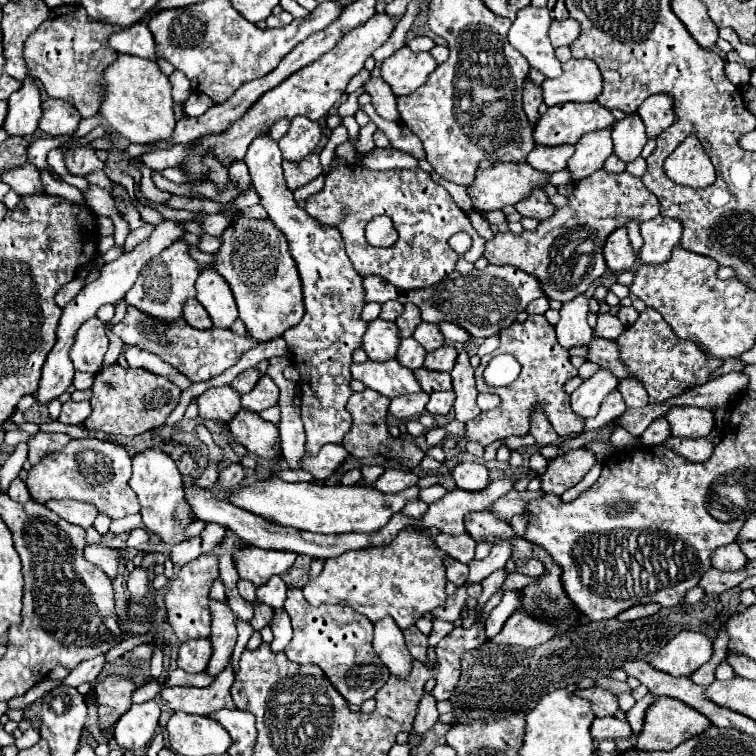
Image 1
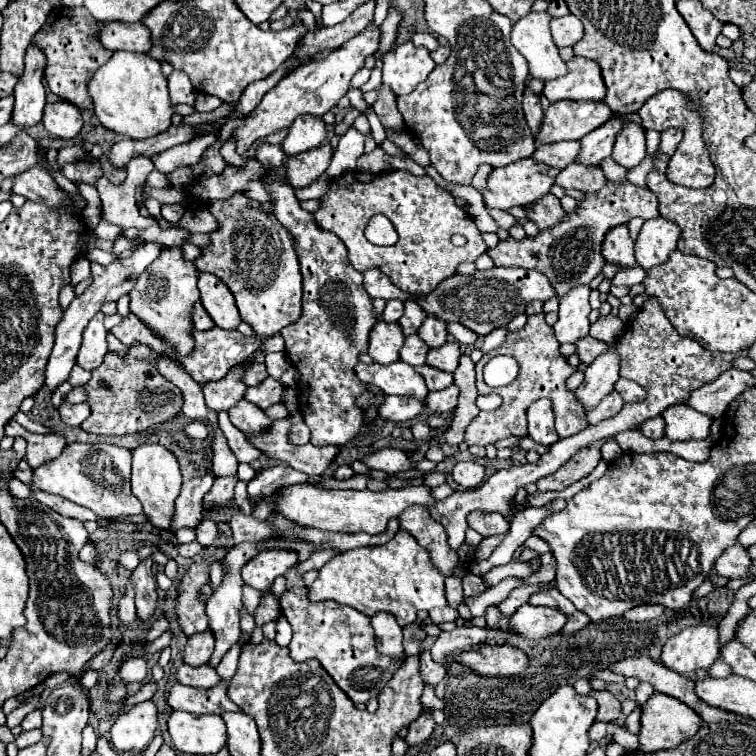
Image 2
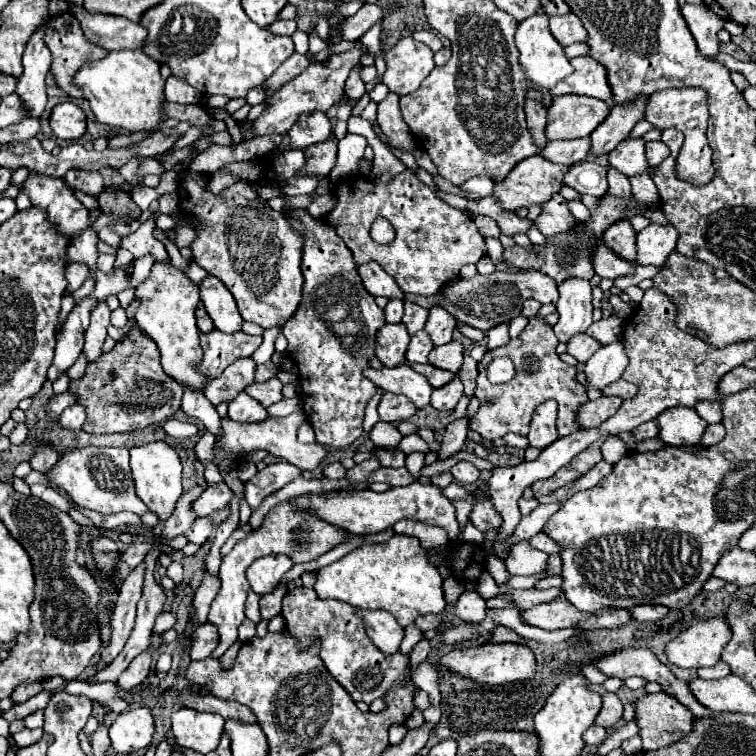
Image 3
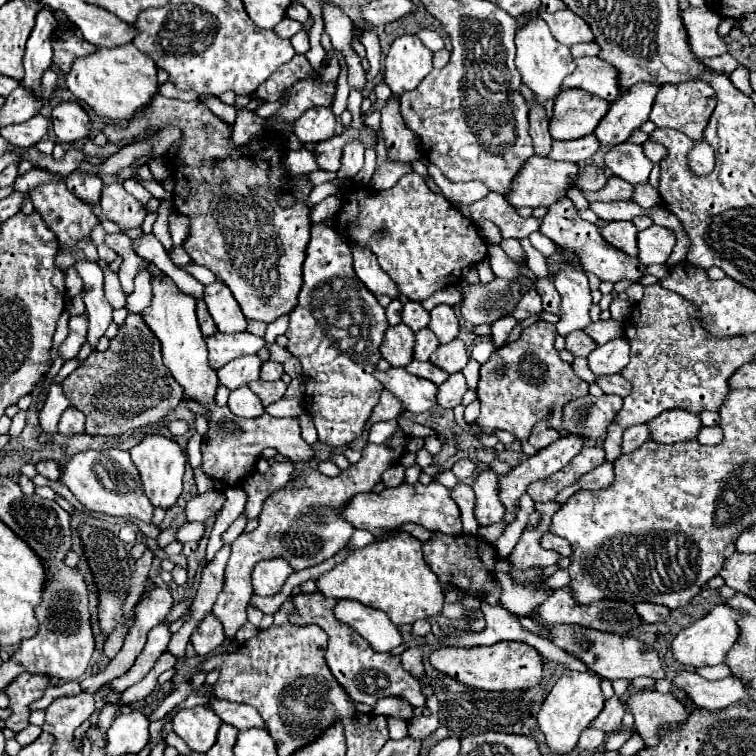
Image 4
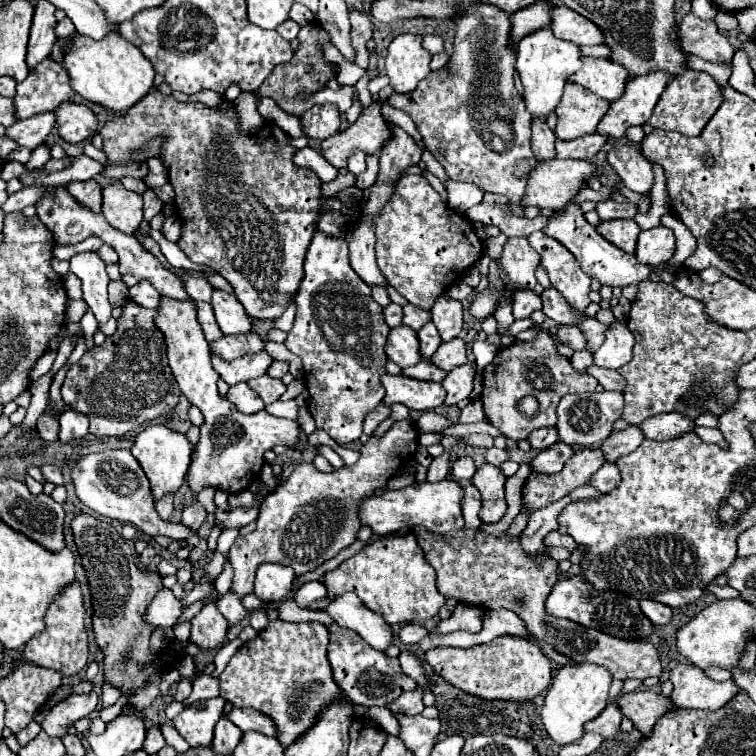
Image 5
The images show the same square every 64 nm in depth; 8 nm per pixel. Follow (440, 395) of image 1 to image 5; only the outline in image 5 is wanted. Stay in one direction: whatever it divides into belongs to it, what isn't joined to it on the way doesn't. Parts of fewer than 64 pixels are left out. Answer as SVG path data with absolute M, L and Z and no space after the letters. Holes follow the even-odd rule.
M466 362L462 366L456 366L448 372L448 376L442 380L442 386L446 390L446 404L458 404L472 392L476 362Z

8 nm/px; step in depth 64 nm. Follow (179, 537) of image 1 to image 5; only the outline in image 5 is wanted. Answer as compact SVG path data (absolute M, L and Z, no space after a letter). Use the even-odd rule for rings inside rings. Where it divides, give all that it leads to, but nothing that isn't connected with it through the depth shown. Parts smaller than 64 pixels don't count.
M152 424L136 436L134 446L132 446L132 454L140 462L140 466L144 468L144 472L150 480L150 486L152 486L154 500L158 500L166 492L176 492L182 486L190 456L192 456L192 442L188 440L186 434L172 430L166 424Z

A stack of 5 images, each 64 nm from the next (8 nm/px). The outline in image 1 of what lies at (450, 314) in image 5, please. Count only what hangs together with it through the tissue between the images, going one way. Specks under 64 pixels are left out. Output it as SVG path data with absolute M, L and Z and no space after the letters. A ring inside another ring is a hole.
M422 322L422 324L416 328L414 338L416 338L428 352L432 352L432 350L436 350L436 348L440 348L440 346L444 344L444 336L442 336L442 332L440 332L440 326L438 326L438 324L430 324L430 322Z

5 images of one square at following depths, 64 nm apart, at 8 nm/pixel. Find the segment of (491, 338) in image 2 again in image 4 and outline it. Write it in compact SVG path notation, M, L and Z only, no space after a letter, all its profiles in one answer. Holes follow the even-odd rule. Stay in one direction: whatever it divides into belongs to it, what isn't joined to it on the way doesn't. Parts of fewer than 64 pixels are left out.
M510 314L498 318L498 320L492 324L492 342L494 342L496 348L500 348L500 346L504 344L504 340L508 338L510 330L512 330L516 324L518 324L518 320L512 318Z

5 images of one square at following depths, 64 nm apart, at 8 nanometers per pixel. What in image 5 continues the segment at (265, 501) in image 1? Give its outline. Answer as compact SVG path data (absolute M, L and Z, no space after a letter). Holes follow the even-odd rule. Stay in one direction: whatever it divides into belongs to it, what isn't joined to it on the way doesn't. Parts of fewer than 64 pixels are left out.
M442 480L436 484L416 482L402 490L386 490L382 496L366 498L366 502L362 502L360 506L360 522L368 524L378 536L396 534L398 530L410 526L424 526L430 532L446 534L452 530L460 530L460 526L464 526L462 498L464 488L454 480Z

